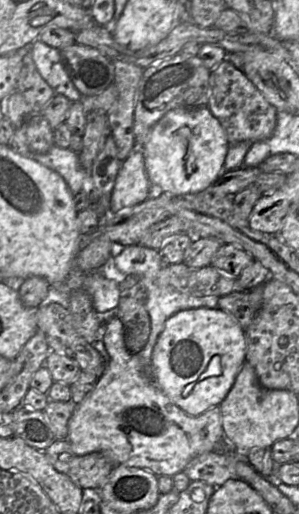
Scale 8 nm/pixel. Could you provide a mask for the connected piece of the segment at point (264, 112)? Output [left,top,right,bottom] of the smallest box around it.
[208,60,277,146]

